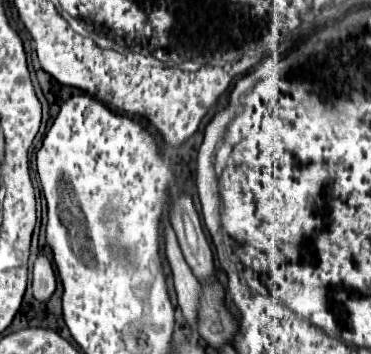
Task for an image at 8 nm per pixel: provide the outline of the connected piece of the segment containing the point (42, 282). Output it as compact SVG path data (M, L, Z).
M37 256L35 266L33 266L33 296L39 302L47 302L51 294L55 292L55 272L51 262L45 256Z

